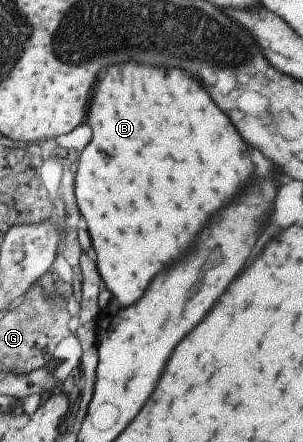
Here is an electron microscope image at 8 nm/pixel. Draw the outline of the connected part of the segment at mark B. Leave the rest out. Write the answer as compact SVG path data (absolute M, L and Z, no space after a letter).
M135 62L107 66L107 72L103 72L101 80L97 82L93 102L91 102L89 114L87 114L87 124L89 124L93 136L77 158L79 162L77 162L77 176L74 176L73 187L75 202L77 202L81 216L87 222L87 232L89 232L91 246L95 252L96 269L100 280L105 282L107 290L121 306L129 306L141 296L141 292L147 286L149 276L153 272L161 270L161 264L167 262L169 256L173 256L173 260L175 260L185 250L189 250L191 238L195 238L195 234L205 226L209 216L215 210L219 210L225 202L229 202L233 198L233 194L237 194L237 190L251 178L253 164L249 160L247 146L243 144L243 140L239 138L239 134L235 132L235 128L227 120L227 116L223 112L219 112L219 108L213 104L213 100L207 96L207 92L203 92L203 88L199 86L199 82L195 78L191 78L187 72L177 70L177 68L153 68L153 66L135 64Z

